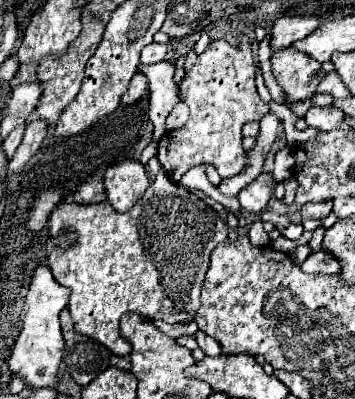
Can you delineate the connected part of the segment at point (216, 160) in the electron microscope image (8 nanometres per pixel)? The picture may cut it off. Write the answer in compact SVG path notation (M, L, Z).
M243 34L235 44L227 40L215 40L207 46L191 70L179 80L179 100L191 110L185 126L169 130L159 140L157 158L173 182L197 164L213 164L221 178L241 174L247 168L247 154L241 146L241 128L247 122L261 122L269 114L269 106L259 98L255 86L257 64L251 50L253 40Z

